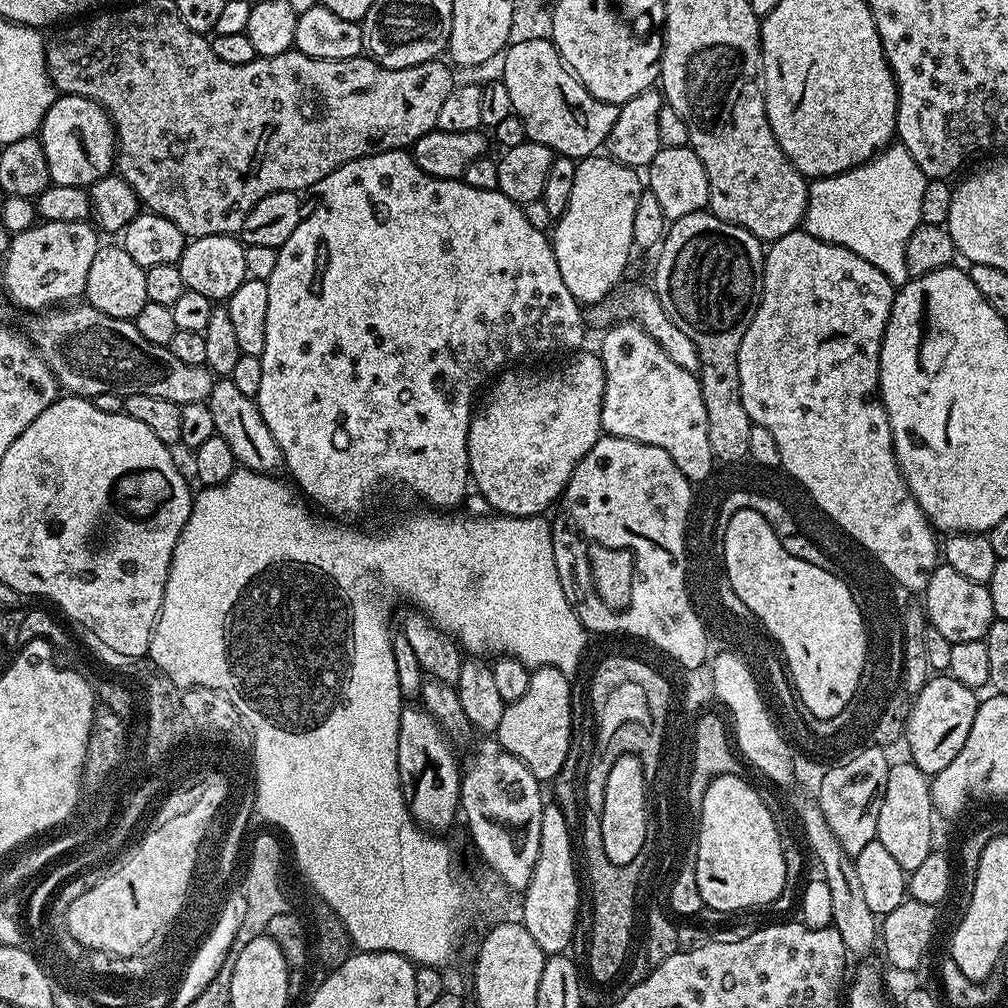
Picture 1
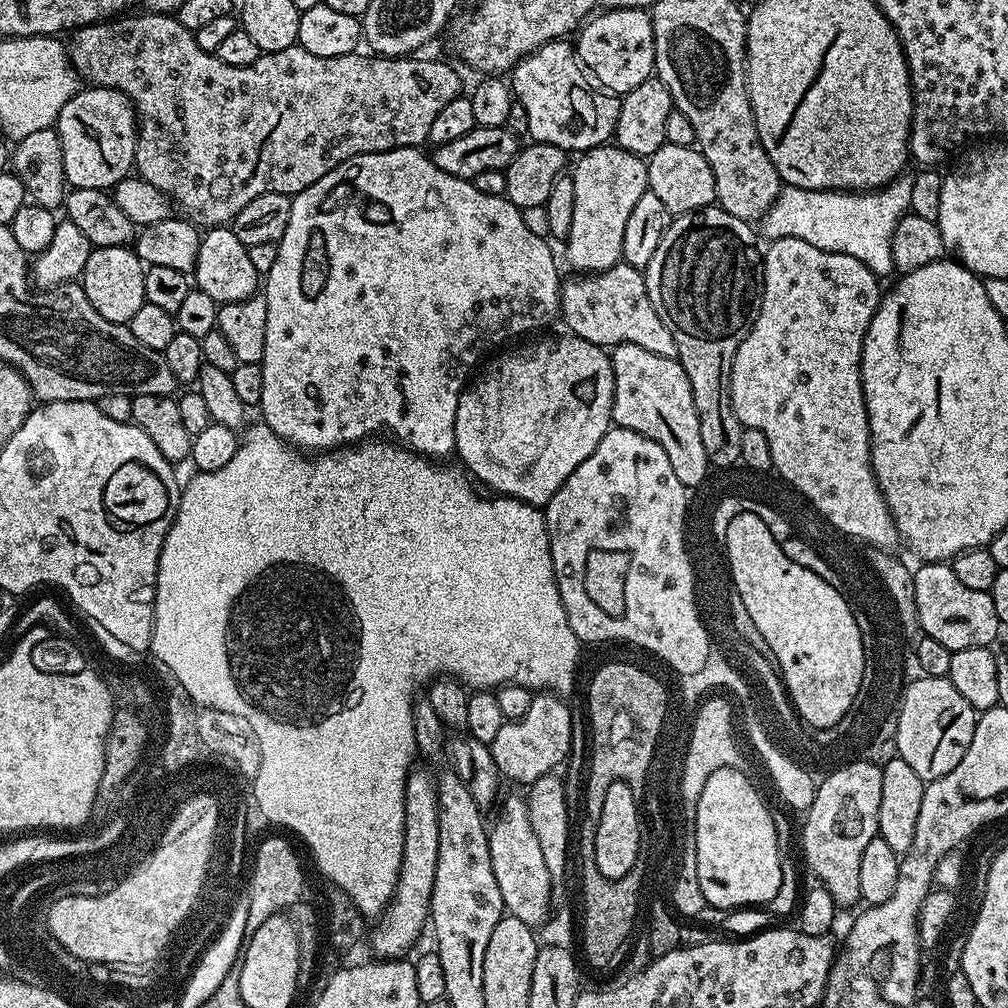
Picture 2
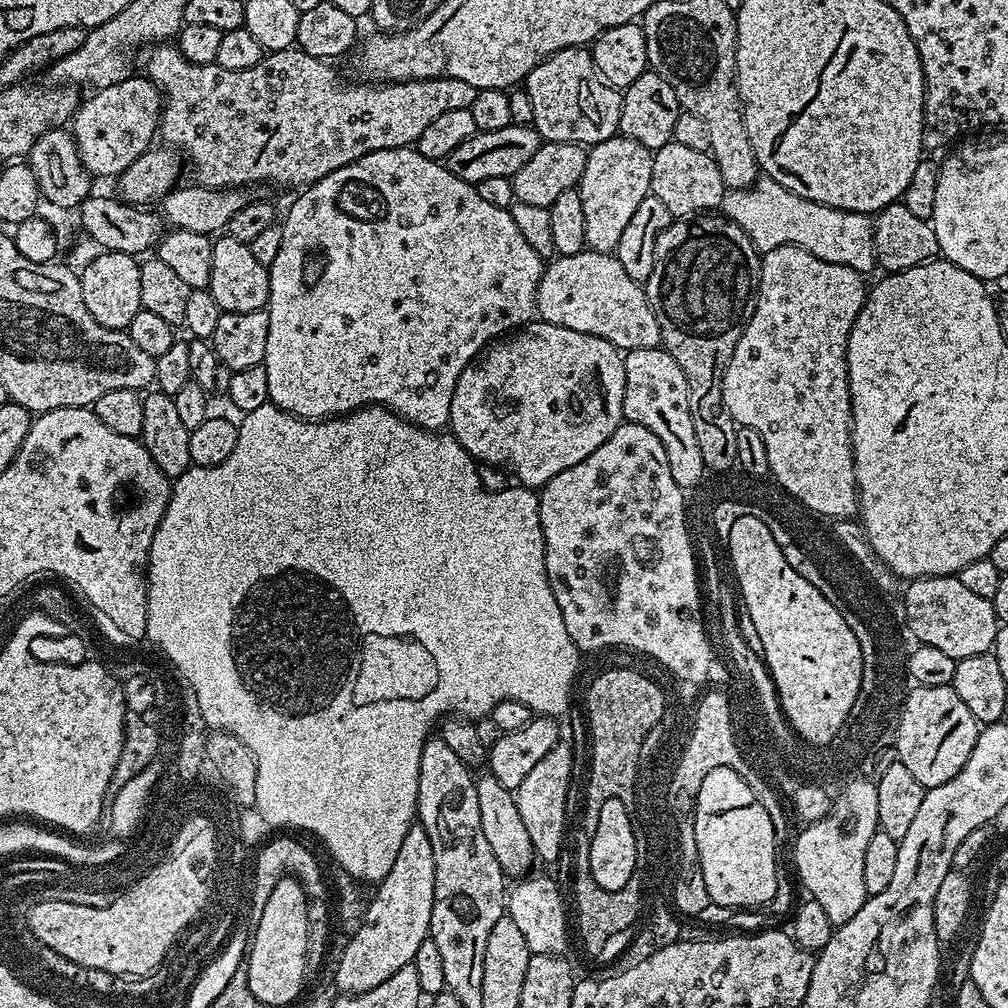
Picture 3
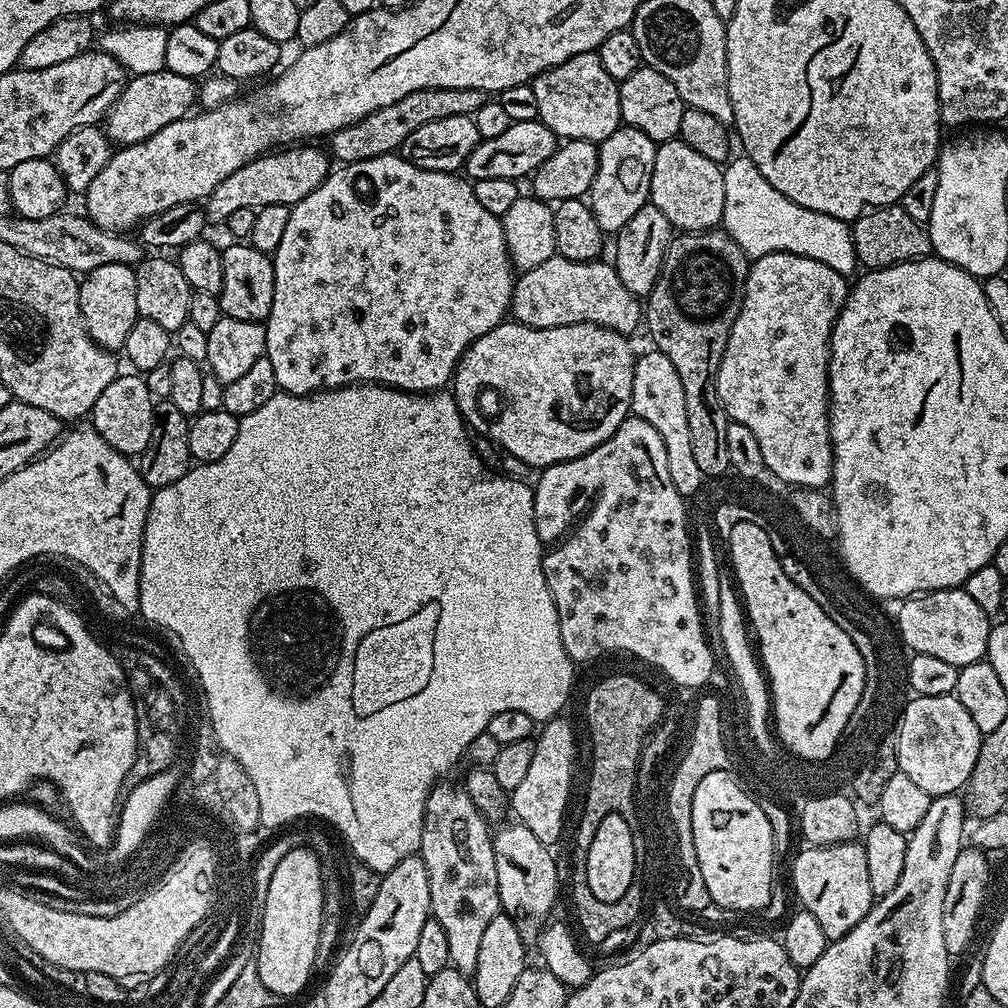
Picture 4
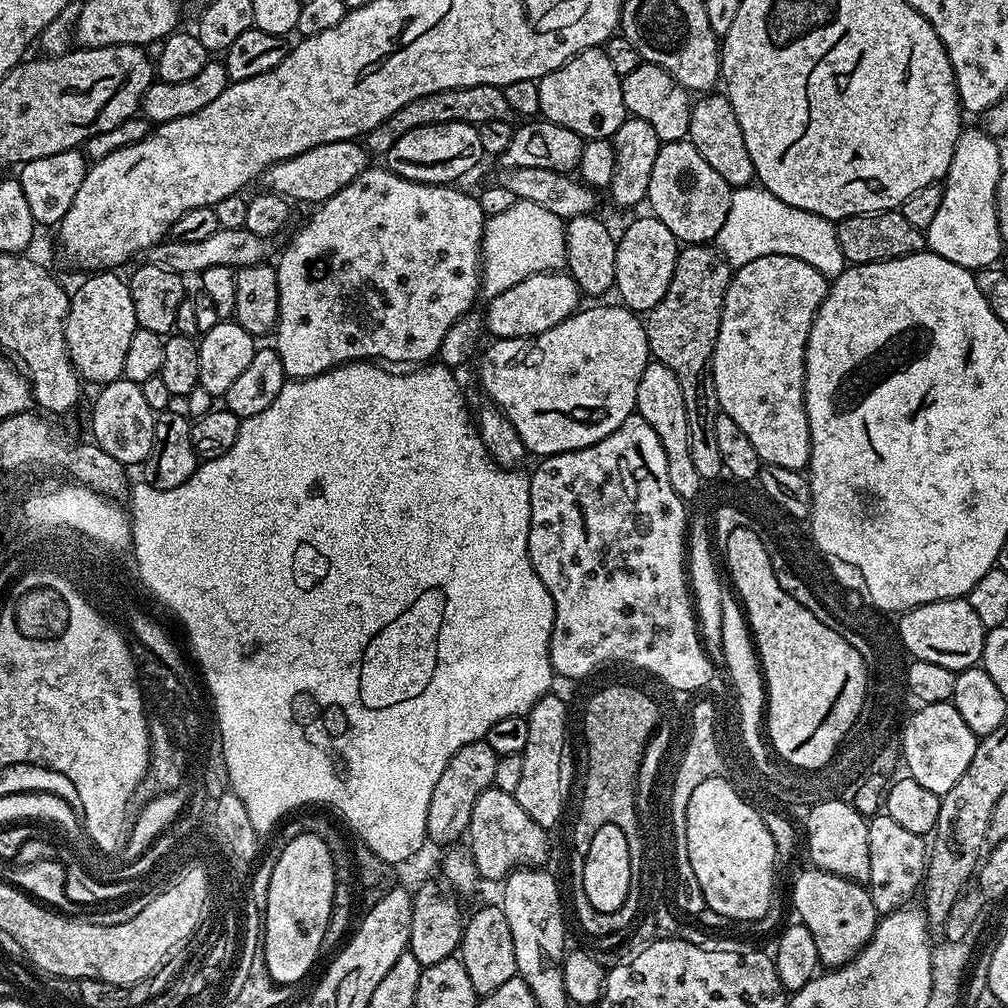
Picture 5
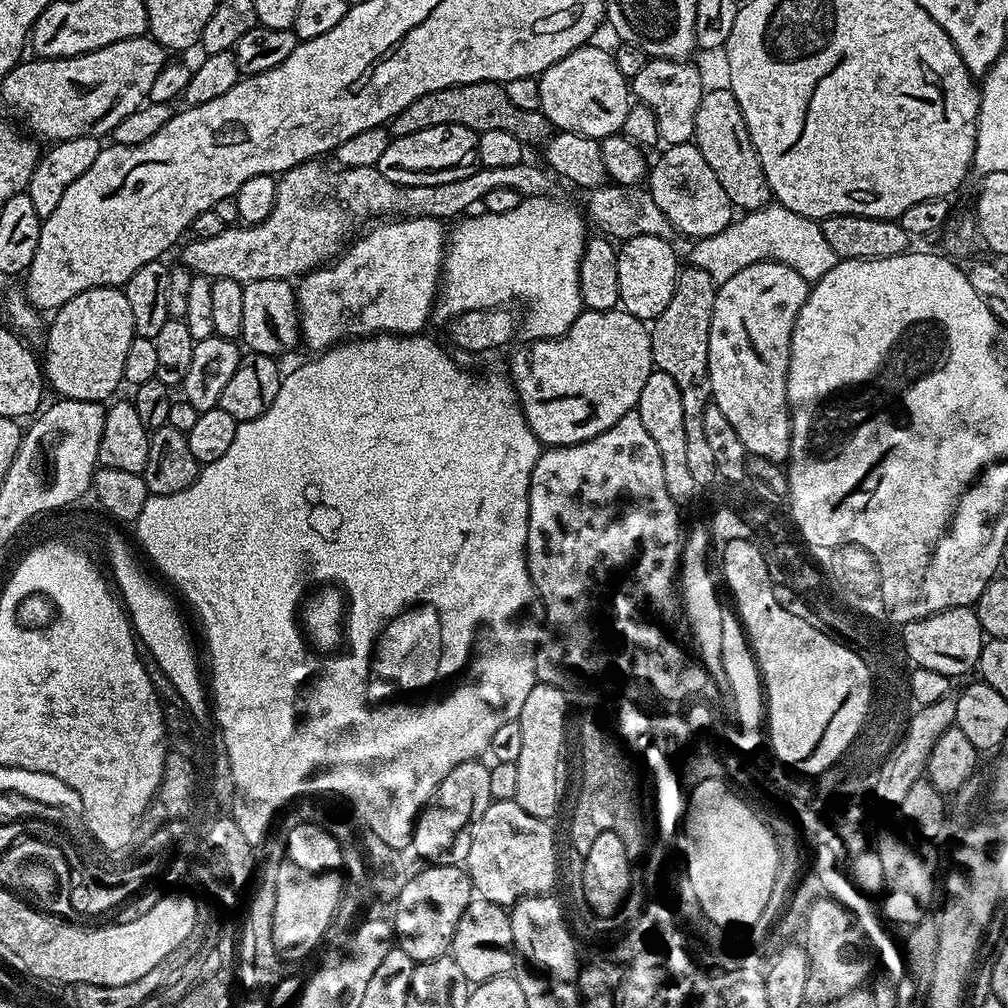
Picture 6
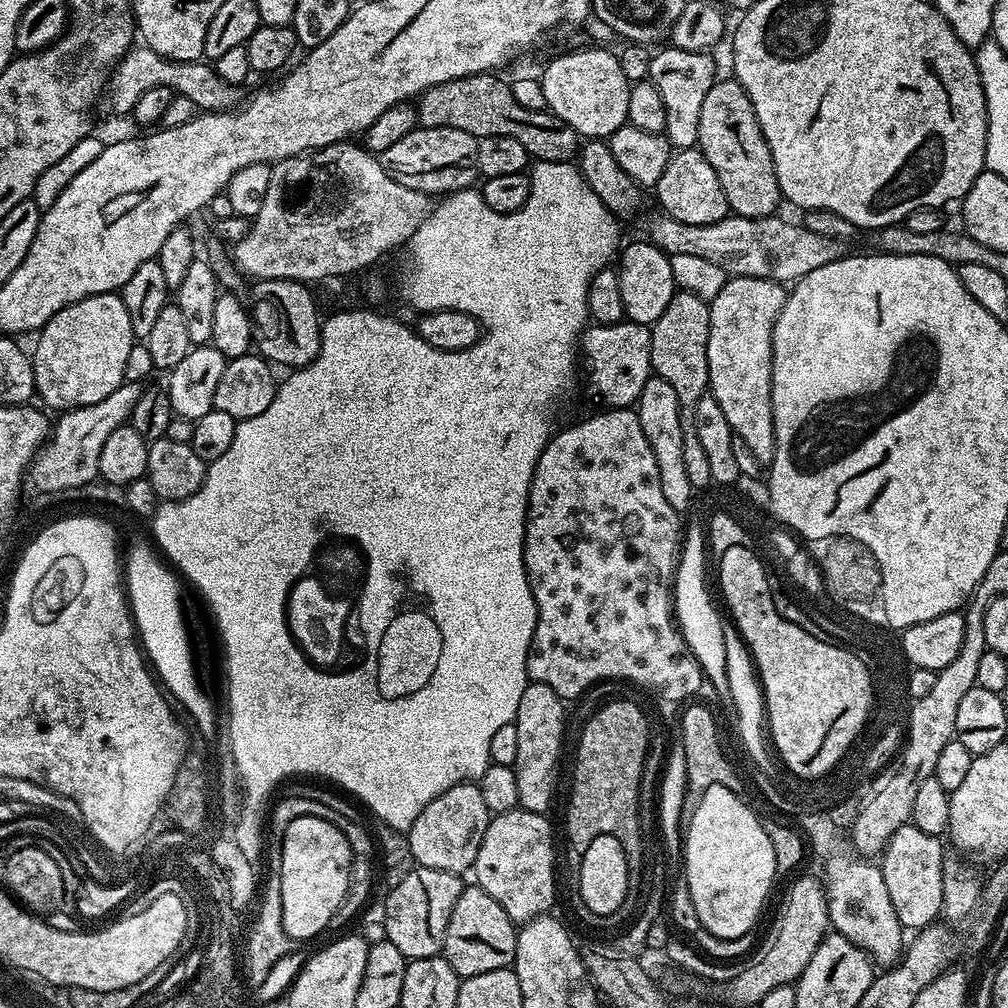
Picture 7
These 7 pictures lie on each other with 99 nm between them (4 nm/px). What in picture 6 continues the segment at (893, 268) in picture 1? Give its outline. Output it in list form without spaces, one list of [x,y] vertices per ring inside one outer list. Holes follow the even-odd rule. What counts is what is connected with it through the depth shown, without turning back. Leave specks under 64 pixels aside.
[[[770,202],[757,212],[743,213],[733,219],[726,230],[697,239],[693,244],[696,245],[688,252],[687,263],[691,267],[706,270],[706,274],[710,274],[718,286],[734,278],[738,270],[746,270],[746,266],[757,264],[760,260],[777,260],[779,264],[789,264],[810,282],[820,280],[822,274],[830,274],[830,270],[834,270],[838,263],[834,249],[822,235],[819,223],[794,210],[783,208],[778,202]]]

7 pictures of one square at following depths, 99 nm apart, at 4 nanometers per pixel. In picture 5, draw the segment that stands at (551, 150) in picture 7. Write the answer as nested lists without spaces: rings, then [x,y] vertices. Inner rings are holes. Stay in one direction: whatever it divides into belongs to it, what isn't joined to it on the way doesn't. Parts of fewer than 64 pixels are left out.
[[[492,84],[438,90],[434,94],[414,98],[414,102],[406,102],[406,106],[402,106],[402,110],[390,114],[390,118],[386,118],[378,126],[371,128],[366,134],[366,147],[369,153],[387,154],[390,146],[394,146],[394,142],[398,142],[398,138],[402,138],[402,134],[406,134],[410,130],[418,130],[418,126],[434,126],[442,122],[462,122],[479,126],[495,120],[511,121],[513,116],[514,114],[504,97],[504,89],[496,88]]]

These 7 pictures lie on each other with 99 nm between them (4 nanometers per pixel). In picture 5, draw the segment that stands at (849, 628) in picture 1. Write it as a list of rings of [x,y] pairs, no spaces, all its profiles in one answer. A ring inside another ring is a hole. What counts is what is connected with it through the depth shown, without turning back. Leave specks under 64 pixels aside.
[[[740,534],[735,540],[732,565],[742,596],[748,601],[750,623],[756,624],[758,644],[764,649],[766,668],[763,683],[766,685],[767,739],[771,751],[788,766],[820,764],[820,760],[828,760],[832,744],[840,740],[844,728],[848,728],[848,720],[852,720],[852,716],[856,716],[856,708],[860,708],[860,692],[864,692],[864,672],[860,672],[860,660],[856,660],[856,652],[852,652],[852,648],[848,648],[836,632],[828,632],[830,626],[810,614],[798,598],[790,598],[790,594],[782,590],[772,568],[766,567],[766,558],[756,547],[751,534]]]

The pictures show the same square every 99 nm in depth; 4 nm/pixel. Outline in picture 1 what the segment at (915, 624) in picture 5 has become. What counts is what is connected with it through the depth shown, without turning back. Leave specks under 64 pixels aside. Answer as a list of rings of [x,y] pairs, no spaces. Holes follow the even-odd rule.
[[[940,562],[932,569],[928,585],[924,587],[922,593],[922,611],[926,617],[927,623],[934,629],[938,630],[938,634],[942,634],[942,638],[946,638],[952,645],[958,642],[974,642],[975,640],[983,640],[985,634],[990,630],[993,620],[996,619],[994,614],[994,606],[990,603],[990,590],[986,584],[978,582],[970,582],[970,578],[958,574],[958,570],[954,570],[948,564]]]

